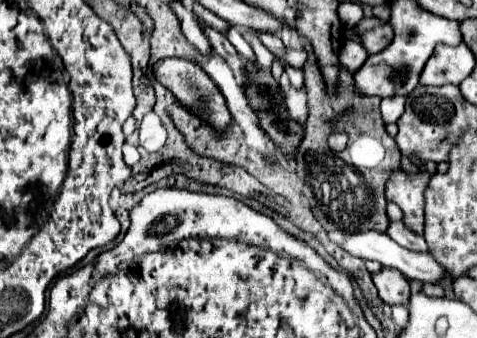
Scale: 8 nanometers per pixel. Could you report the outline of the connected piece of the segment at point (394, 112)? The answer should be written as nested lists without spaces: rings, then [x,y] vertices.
[[[392,96],[381,100],[380,113],[385,124],[397,122],[403,114],[406,99],[405,96]]]

